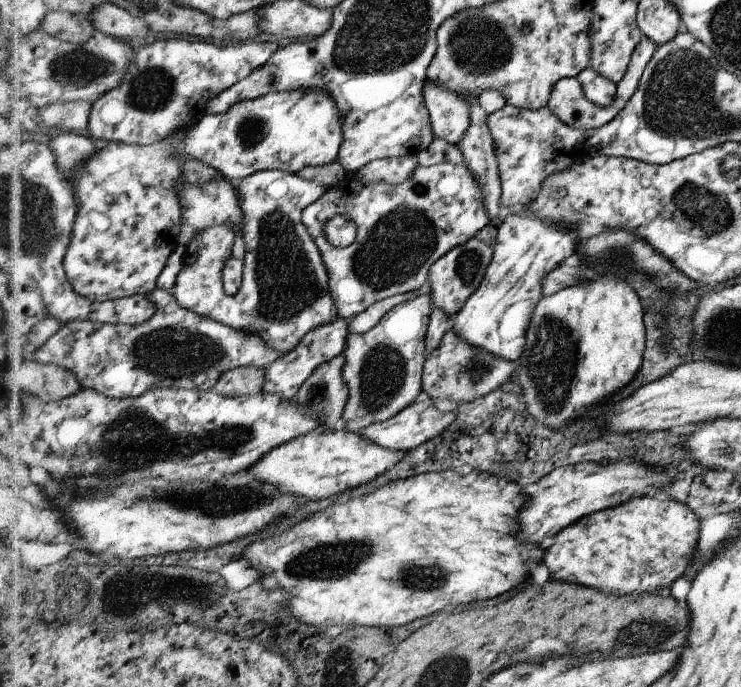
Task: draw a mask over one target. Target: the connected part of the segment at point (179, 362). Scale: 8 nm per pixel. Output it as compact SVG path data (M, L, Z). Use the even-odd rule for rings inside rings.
M156 289L145 294L157 304L157 313L141 325L97 324L94 321L77 320L63 325L62 330L38 350L34 359L43 364L54 364L75 372L84 388L94 389L112 398L141 397L149 390L179 388L213 390L218 381L231 370L242 367L267 368L284 354L270 346L260 335L241 331L236 327L203 317L181 305L174 292Z

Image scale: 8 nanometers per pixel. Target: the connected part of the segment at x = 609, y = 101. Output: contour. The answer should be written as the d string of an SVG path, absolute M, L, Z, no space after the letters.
M590 67L576 78L580 81L586 98L596 106L609 107L613 104L617 94L617 84L614 84L610 79L604 78Z

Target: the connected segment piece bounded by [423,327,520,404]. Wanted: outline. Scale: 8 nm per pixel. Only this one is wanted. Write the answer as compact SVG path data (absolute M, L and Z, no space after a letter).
M453 327L446 331L439 347L430 356L423 370L423 385L427 396L433 400L456 400L460 404L476 401L508 385L520 368L520 364L490 354L490 351L459 337Z

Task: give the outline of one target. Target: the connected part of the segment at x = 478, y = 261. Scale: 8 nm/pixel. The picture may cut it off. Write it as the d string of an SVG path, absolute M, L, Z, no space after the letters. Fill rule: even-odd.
M475 236L473 240L450 250L429 269L429 280L426 285L429 288L430 298L433 299L433 306L441 308L451 317L460 313L469 298L480 288L490 264L492 264L492 248L476 240Z

